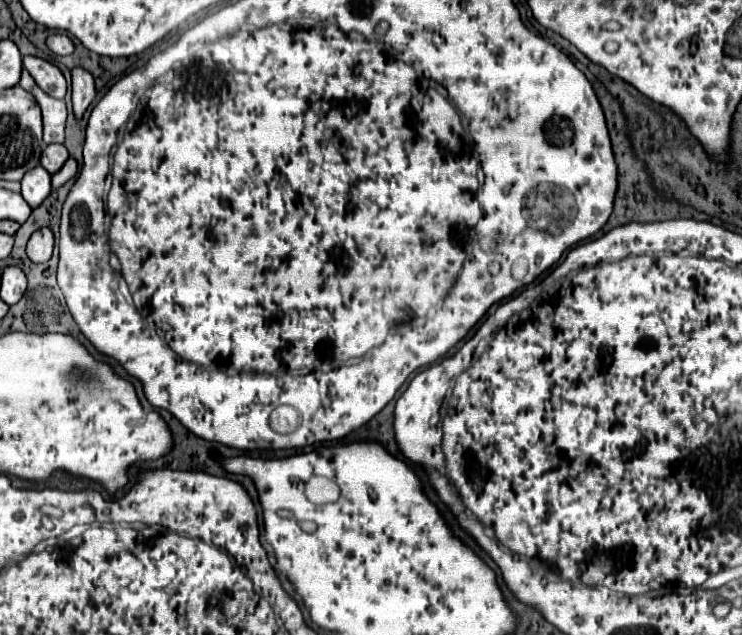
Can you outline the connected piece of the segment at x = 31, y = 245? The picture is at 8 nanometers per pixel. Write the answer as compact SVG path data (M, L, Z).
M49 227L37 229L29 243L27 243L27 255L35 263L45 263L53 255L53 231Z

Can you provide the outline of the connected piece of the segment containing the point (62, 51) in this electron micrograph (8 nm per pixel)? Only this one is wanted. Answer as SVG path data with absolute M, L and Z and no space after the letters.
M55 33L47 37L47 47L55 53L55 55L71 55L73 53L73 41L63 35L63 33Z

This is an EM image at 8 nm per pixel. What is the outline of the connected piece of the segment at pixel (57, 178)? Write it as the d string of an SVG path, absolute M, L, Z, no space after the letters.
M69 157L67 163L65 163L65 165L51 177L51 189L57 191L61 185L65 185L69 179L73 179L75 173L77 173L77 163L75 163L73 157Z

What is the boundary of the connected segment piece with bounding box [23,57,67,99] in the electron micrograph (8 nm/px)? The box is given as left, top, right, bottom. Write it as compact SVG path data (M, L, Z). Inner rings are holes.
M23 57L23 67L31 73L35 83L51 97L63 99L65 97L65 77L63 73L49 61L39 57Z

